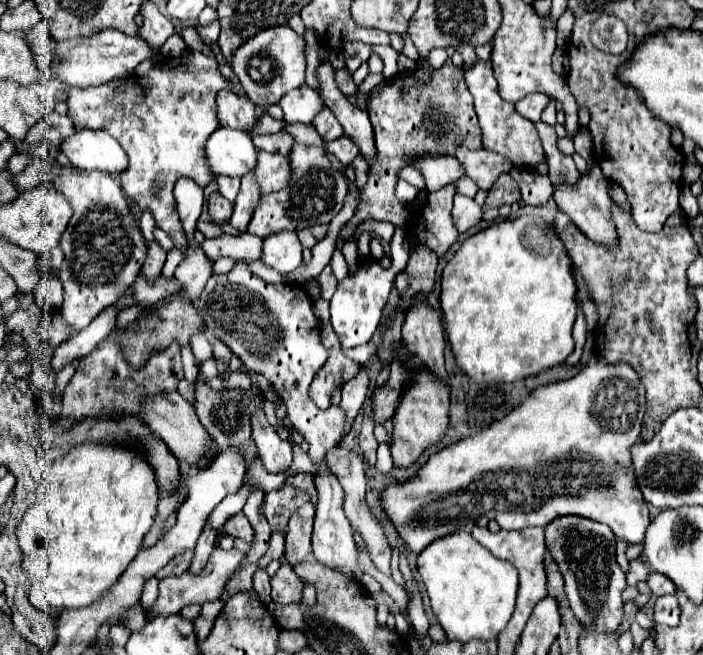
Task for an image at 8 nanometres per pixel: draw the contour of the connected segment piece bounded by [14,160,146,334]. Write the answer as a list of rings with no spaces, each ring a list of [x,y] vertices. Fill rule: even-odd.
[[[34,160],[22,174],[14,176],[14,182],[22,192],[46,178],[54,180],[54,186],[60,188],[60,192],[74,208],[74,216],[60,238],[64,262],[58,270],[58,278],[64,286],[60,316],[64,324],[70,326],[72,334],[80,334],[104,308],[116,304],[132,286],[146,258],[146,242],[130,208],[120,208],[124,194],[118,180],[110,174],[64,166],[48,168],[44,160]],[[46,170],[52,170],[52,176],[48,176]]]

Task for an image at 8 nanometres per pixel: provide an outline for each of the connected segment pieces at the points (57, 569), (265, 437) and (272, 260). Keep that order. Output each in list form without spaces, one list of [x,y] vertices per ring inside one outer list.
[[[80,444],[76,448],[72,448],[66,456],[62,456],[60,460],[56,460],[50,468],[50,473],[43,477],[42,482],[37,488],[36,504],[24,514],[22,518],[22,524],[18,526],[18,544],[26,556],[24,560],[24,568],[26,568],[26,574],[32,582],[34,588],[42,590],[42,596],[46,600],[46,604],[50,608],[56,608],[56,610],[62,610],[62,608],[84,608],[84,606],[90,606],[94,600],[102,598],[110,586],[118,580],[118,576],[128,568],[128,564],[134,560],[134,556],[138,554],[140,546],[142,546],[142,540],[144,536],[148,534],[150,526],[154,524],[154,518],[156,518],[156,506],[158,506],[158,500],[160,500],[160,492],[158,492],[158,484],[156,484],[156,478],[154,478],[154,470],[152,466],[136,452],[130,452],[126,448],[114,448],[114,446],[104,446],[104,444]]]
[[[264,412],[254,414],[252,436],[258,446],[258,456],[268,472],[284,472],[292,462],[292,448],[288,440],[282,440],[268,424]]]
[[[278,232],[264,240],[262,262],[280,274],[288,274],[302,264],[302,244],[296,232]]]

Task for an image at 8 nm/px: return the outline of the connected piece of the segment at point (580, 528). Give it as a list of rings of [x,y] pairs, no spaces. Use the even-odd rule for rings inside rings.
[[[562,516],[548,524],[546,546],[556,558],[566,582],[566,596],[570,608],[582,626],[596,628],[598,632],[616,632],[624,618],[622,590],[626,576],[616,562],[616,536],[608,526],[578,516]]]

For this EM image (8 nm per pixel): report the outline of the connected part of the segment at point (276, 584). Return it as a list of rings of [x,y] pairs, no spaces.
[[[282,562],[278,574],[272,578],[272,600],[276,604],[300,604],[302,588],[302,580],[286,562]]]

